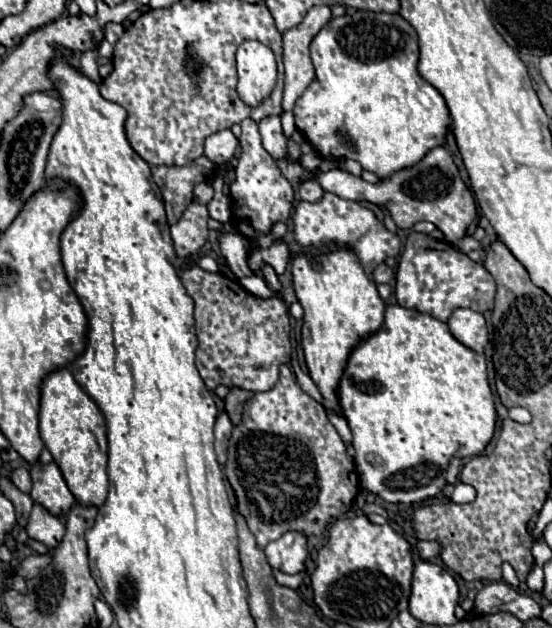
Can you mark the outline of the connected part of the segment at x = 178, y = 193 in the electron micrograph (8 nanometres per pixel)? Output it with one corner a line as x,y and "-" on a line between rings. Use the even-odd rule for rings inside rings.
200,156
198,160
186,166
156,166
152,168
154,182
158,184
168,216
168,224
176,224
184,214
186,206
194,200
194,186
200,182
212,180
216,166
206,158

